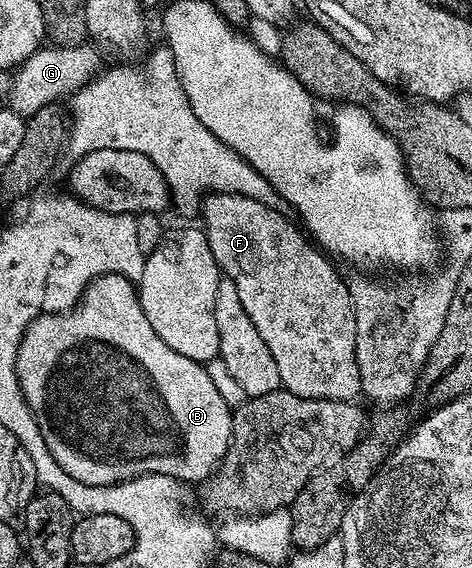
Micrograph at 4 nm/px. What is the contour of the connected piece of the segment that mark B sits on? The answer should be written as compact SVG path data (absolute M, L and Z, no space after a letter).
M100 275L92 280L84 289L79 303L70 311L61 311L58 315L37 315L36 320L24 331L22 341L16 354L16 376L24 394L26 405L36 418L38 429L46 441L46 449L74 477L74 481L82 481L86 485L112 487L115 483L125 483L127 479L137 479L139 475L169 475L172 480L181 484L203 484L204 480L220 466L222 457L228 452L228 442L232 436L232 412L229 400L222 397L220 390L214 385L207 366L197 360L172 351L169 345L159 339L137 295L137 284L124 275Z

